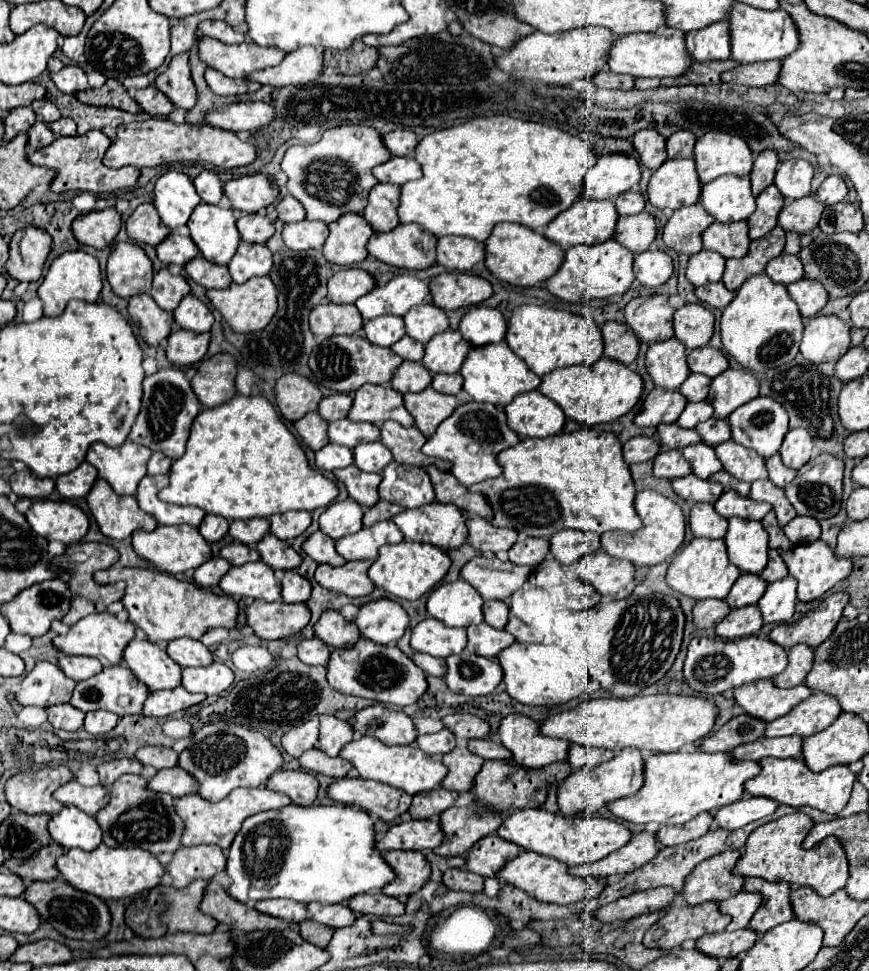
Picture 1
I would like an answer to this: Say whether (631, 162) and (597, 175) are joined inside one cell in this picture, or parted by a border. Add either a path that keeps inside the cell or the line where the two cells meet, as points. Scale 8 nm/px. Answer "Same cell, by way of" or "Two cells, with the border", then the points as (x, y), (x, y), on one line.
Same cell, by way of (598, 174)

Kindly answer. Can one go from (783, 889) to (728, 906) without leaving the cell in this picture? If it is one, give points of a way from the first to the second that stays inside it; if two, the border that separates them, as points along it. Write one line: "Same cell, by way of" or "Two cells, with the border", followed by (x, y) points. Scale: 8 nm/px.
Two cells, with the border (743, 890), (747, 893), (760, 893), (762, 897), (761, 905), (759, 905), (757, 912), (749, 921), (748, 928)

